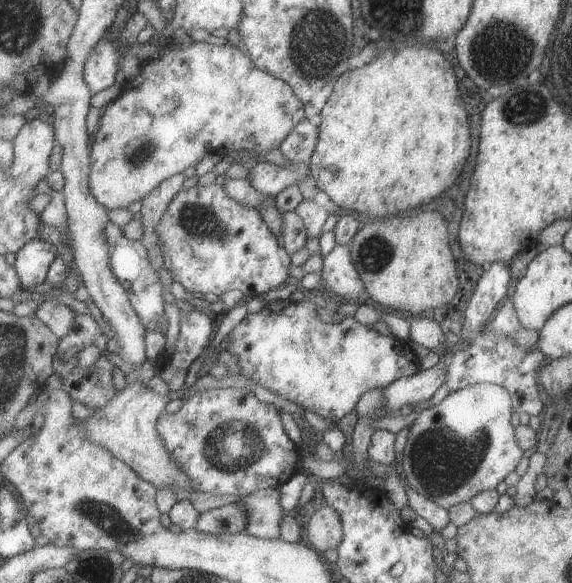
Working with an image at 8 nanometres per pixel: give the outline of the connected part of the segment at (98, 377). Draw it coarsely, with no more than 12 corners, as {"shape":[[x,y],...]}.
{"shape":[[89,314],[59,344],[53,360],[66,391],[86,407],[106,406],[118,388],[107,355],[80,366],[74,338],[102,332]]}

